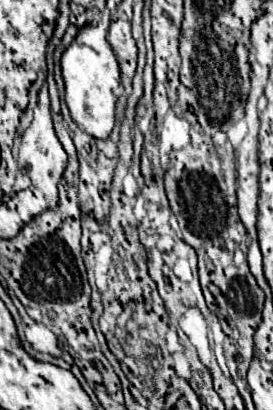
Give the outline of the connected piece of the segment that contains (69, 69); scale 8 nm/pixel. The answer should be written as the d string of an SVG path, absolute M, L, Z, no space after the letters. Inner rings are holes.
M101 18L97 26L85 26L85 30L81 30L81 34L77 36L77 42L73 42L73 46L69 46L69 50L65 50L65 54L61 56L61 70L65 80L65 102L71 110L71 118L81 130L85 130L89 136L97 140L109 138L115 126L117 96L113 94L113 90L121 82L119 62L113 48L107 42L109 26L105 24L107 20Z

